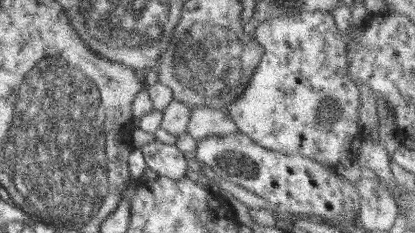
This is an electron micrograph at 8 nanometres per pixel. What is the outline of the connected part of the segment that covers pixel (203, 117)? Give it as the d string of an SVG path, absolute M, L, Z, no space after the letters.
M204 106L191 108L187 133L197 142L208 136L228 135L228 133L236 131L238 131L236 124L232 121L226 109Z

